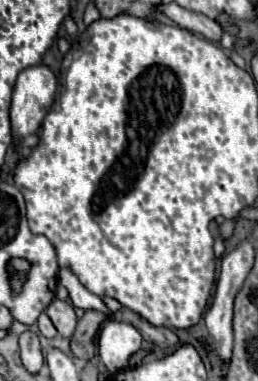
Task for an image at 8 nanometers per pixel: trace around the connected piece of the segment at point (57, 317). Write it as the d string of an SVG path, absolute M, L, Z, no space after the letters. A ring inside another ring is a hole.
M53 300L49 306L47 306L47 316L51 318L53 326L57 328L57 332L63 336L63 338L71 338L73 336L73 330L75 330L75 324L77 324L77 316L73 312L73 306L69 302L63 302L63 300Z

